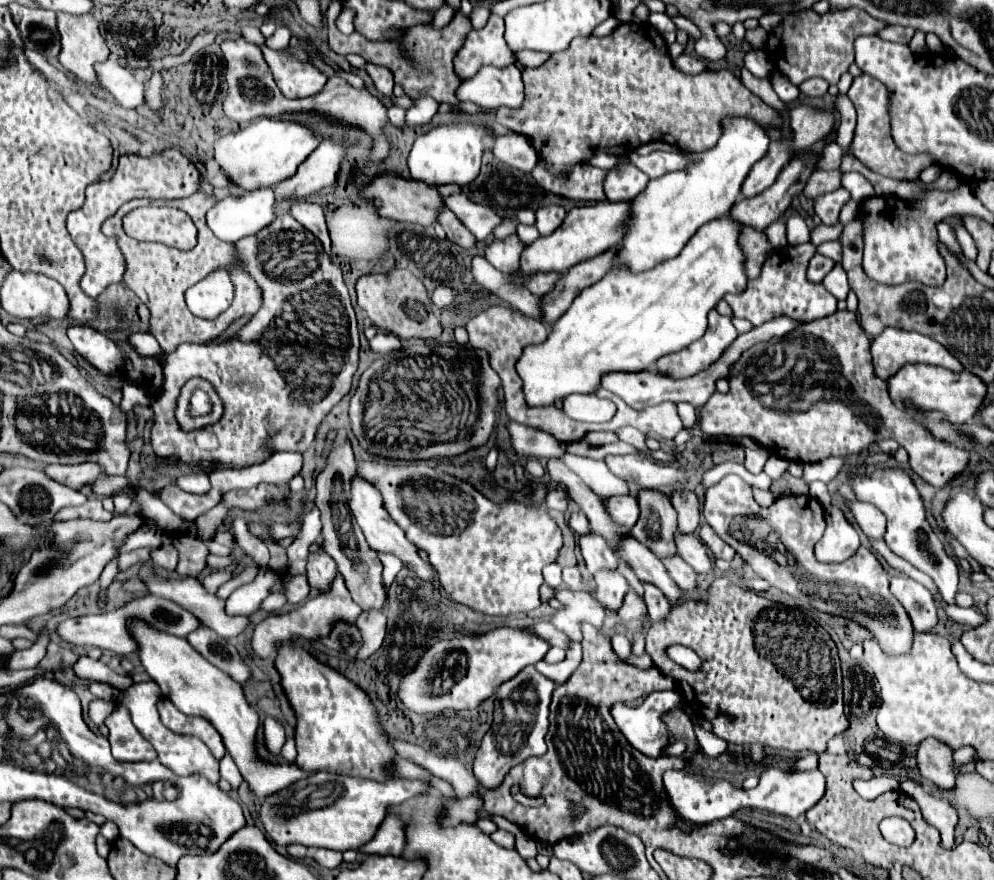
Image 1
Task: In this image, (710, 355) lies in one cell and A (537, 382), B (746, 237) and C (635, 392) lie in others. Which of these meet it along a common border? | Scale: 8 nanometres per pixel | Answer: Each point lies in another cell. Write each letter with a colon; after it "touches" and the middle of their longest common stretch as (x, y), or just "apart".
A: touches (689, 344)
B: apart
C: touches (698, 371)

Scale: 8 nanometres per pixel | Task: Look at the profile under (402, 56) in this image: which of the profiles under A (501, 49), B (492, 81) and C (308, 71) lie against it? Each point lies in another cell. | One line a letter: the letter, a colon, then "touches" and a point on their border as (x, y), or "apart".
A: touches (455, 56)
B: touches (456, 91)
C: apart

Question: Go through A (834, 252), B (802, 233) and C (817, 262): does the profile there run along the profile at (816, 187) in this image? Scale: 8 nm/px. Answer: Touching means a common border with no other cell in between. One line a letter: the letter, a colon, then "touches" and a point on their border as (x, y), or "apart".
A: apart
B: apart
C: apart

